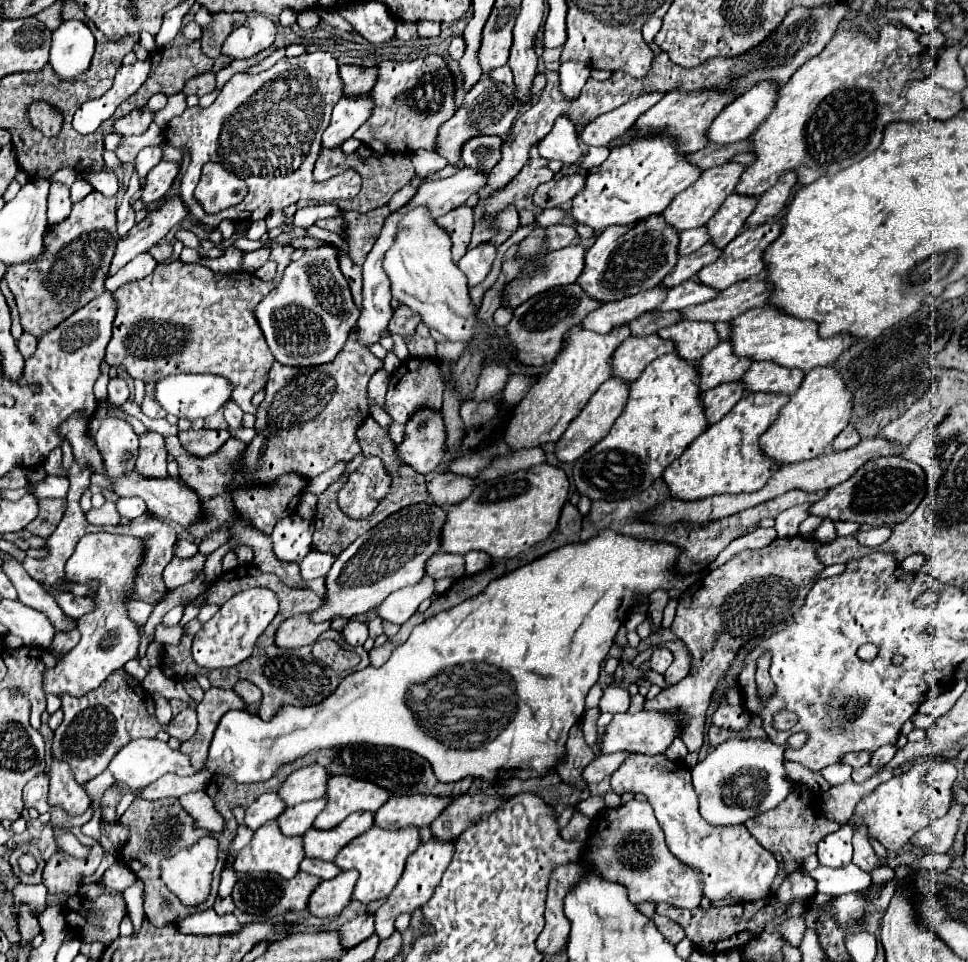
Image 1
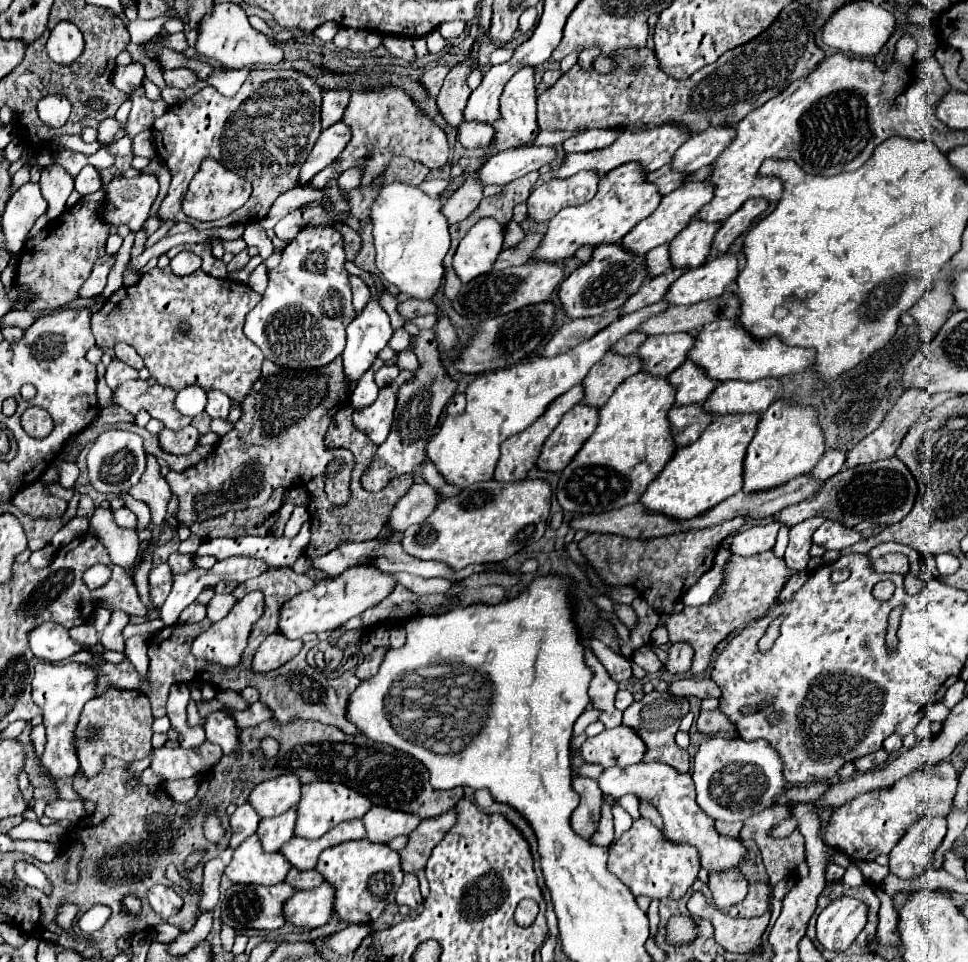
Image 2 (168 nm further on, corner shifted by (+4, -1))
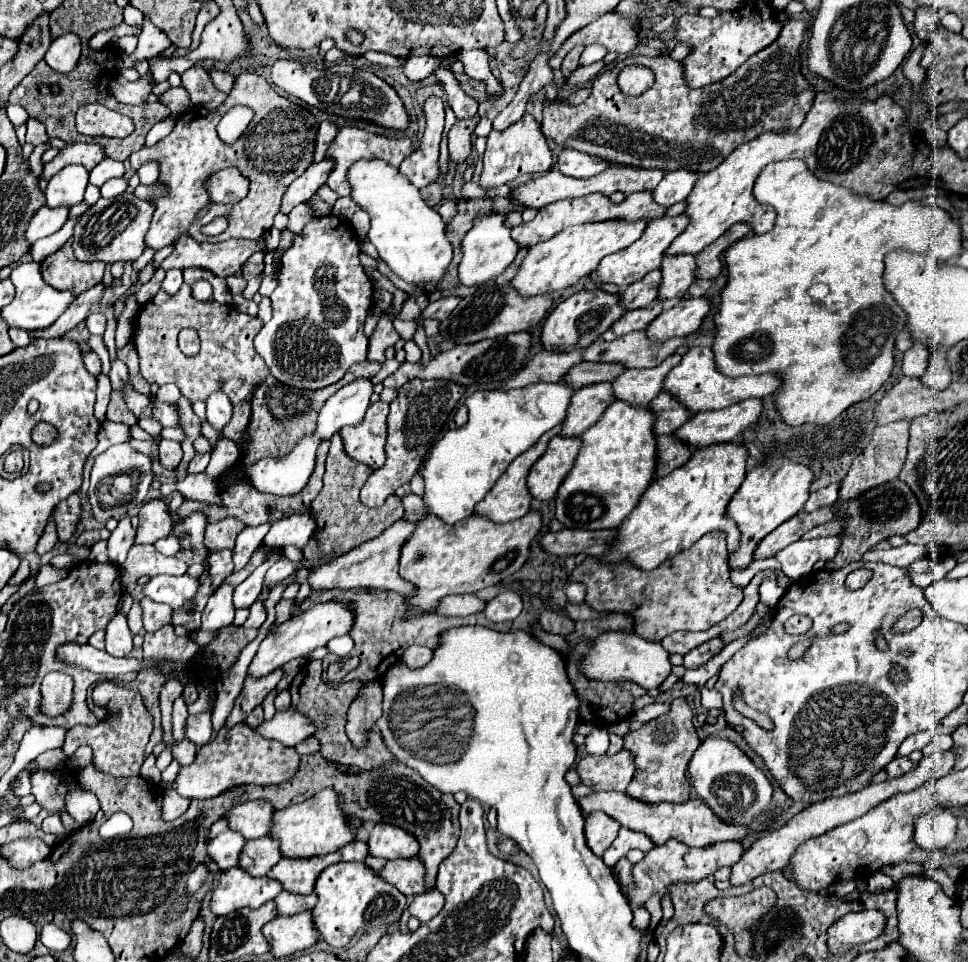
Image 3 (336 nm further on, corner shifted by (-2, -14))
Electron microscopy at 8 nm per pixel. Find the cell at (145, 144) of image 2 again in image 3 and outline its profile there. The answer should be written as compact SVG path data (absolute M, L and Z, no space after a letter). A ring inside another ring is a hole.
M146 162L136 174L140 176L140 182L144 186L150 186L150 184L154 184L158 180L158 164L156 162Z

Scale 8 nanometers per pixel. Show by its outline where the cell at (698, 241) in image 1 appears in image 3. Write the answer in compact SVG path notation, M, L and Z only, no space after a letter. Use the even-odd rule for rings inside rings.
M654 270L648 272L640 282L630 284L622 294L620 294L620 306L624 310L636 310L652 304L656 300L656 284L660 284L662 272Z

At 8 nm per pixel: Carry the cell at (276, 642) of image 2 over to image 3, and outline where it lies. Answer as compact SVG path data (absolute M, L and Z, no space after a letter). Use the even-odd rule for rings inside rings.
M274 670L272 674L264 676L264 678L246 678L244 680L244 688L242 692L238 694L236 702L234 702L234 708L226 720L226 728L232 728L240 722L246 720L246 716L262 704L262 700L276 688L276 684L280 682L280 678L284 676L282 670Z

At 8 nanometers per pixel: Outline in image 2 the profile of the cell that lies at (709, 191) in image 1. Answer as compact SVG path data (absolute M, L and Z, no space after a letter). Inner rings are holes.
M704 179L704 181L692 181L692 183L686 183L682 187L678 187L674 193L670 195L664 195L662 197L662 203L660 207L650 215L646 217L642 223L638 223L634 227L634 231L630 231L620 243L622 247L626 247L628 251L634 251L634 253L648 253L650 249L662 245L662 243L670 243L674 239L674 235L678 235L684 227L688 227L688 223L694 219L694 215L698 215L698 211L710 203L710 199L714 197L714 185L710 183L710 179Z

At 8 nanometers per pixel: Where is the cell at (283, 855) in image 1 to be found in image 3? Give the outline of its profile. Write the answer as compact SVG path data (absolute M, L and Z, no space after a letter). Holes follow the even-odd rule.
M228 868L224 872L220 872L218 884L212 890L212 898L210 898L210 910L214 916L226 916L232 910L240 910L240 908L260 908L262 904L266 904L268 900L272 900L278 892L280 892L280 884L276 880L270 878L252 878L248 876L244 870L236 868Z

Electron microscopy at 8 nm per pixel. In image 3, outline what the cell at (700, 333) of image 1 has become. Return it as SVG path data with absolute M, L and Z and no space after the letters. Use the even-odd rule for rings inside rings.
M680 354L668 356L662 364L648 370L626 370L612 380L612 392L616 400L632 406L646 406L654 396L660 394L666 374L682 360Z

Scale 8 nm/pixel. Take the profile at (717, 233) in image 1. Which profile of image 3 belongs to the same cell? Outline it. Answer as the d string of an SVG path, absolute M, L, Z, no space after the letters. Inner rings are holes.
M666 256L660 266L662 282L658 286L658 300L682 298L688 286L694 282L694 270L694 256Z

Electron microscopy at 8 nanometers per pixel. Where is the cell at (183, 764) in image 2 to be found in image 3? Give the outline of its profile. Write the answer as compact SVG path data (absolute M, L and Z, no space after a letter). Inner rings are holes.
M236 724L230 730L222 726L218 738L212 744L202 746L190 766L180 768L180 774L176 778L176 790L180 796L206 800L242 784L274 786L292 780L298 764L300 754L294 748L282 746L274 740L266 740L246 724Z

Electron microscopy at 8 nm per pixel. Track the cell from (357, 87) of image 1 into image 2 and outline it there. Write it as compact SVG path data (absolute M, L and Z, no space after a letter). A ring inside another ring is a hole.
M326 89L322 99L322 129L338 123L346 111L346 103L350 101L350 89Z

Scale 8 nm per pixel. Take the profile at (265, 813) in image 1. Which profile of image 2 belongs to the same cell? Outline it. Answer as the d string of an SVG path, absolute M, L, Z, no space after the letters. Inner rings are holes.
M250 803L240 805L234 815L230 817L230 827L232 827L232 839L230 839L230 847L238 847L246 837L254 835L260 823L260 815L254 811L254 807L250 807Z

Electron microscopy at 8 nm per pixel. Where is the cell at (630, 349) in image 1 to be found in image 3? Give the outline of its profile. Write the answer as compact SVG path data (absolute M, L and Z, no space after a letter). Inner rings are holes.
M608 382L584 386L574 392L572 404L568 408L568 416L562 422L560 436L576 438L584 430L588 430L596 420L602 416L602 412L614 402L612 386Z

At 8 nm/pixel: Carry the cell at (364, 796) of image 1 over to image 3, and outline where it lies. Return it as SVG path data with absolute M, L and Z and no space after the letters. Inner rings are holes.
M330 788L318 792L314 798L276 810L272 816L270 838L280 840L280 854L284 858L312 858L340 850L354 840L354 832L346 822L346 814L338 806L338 796Z

